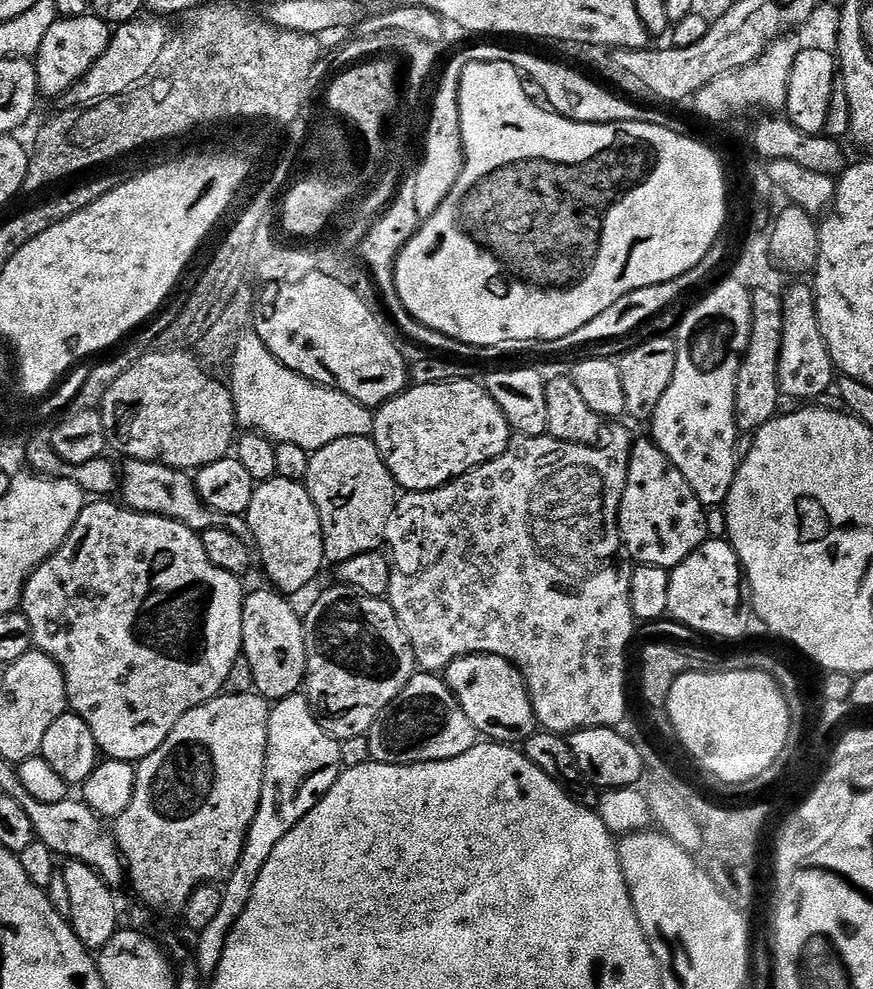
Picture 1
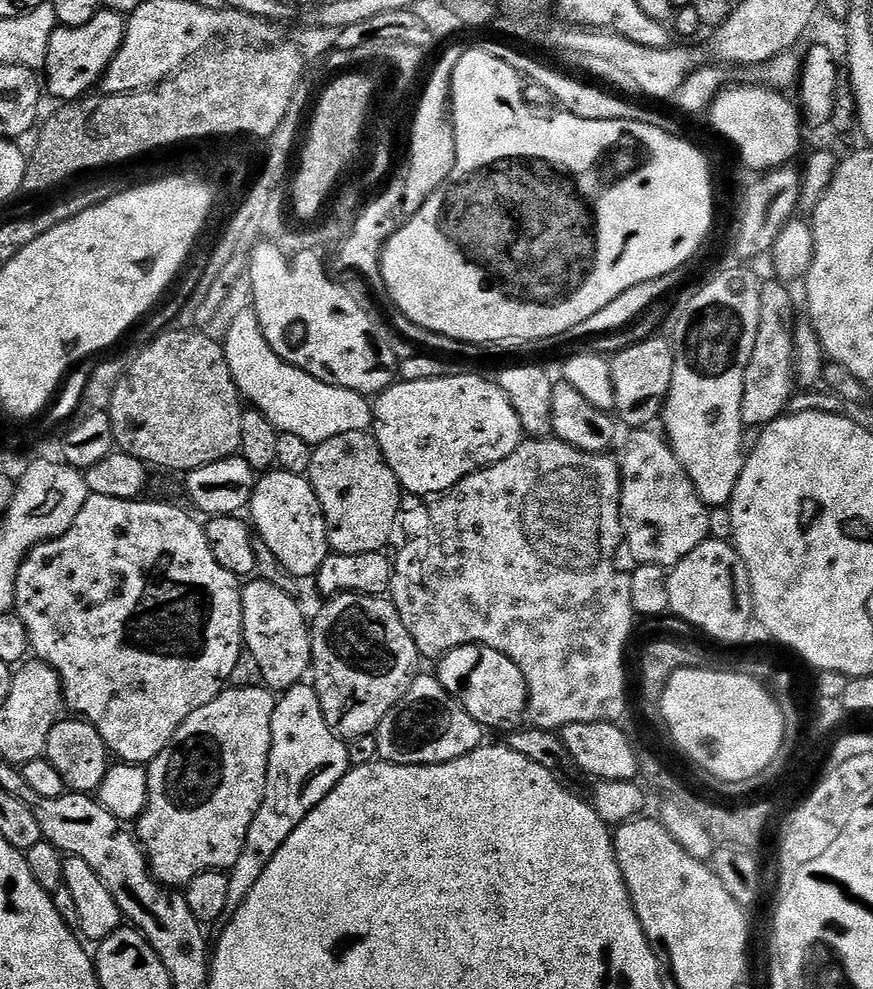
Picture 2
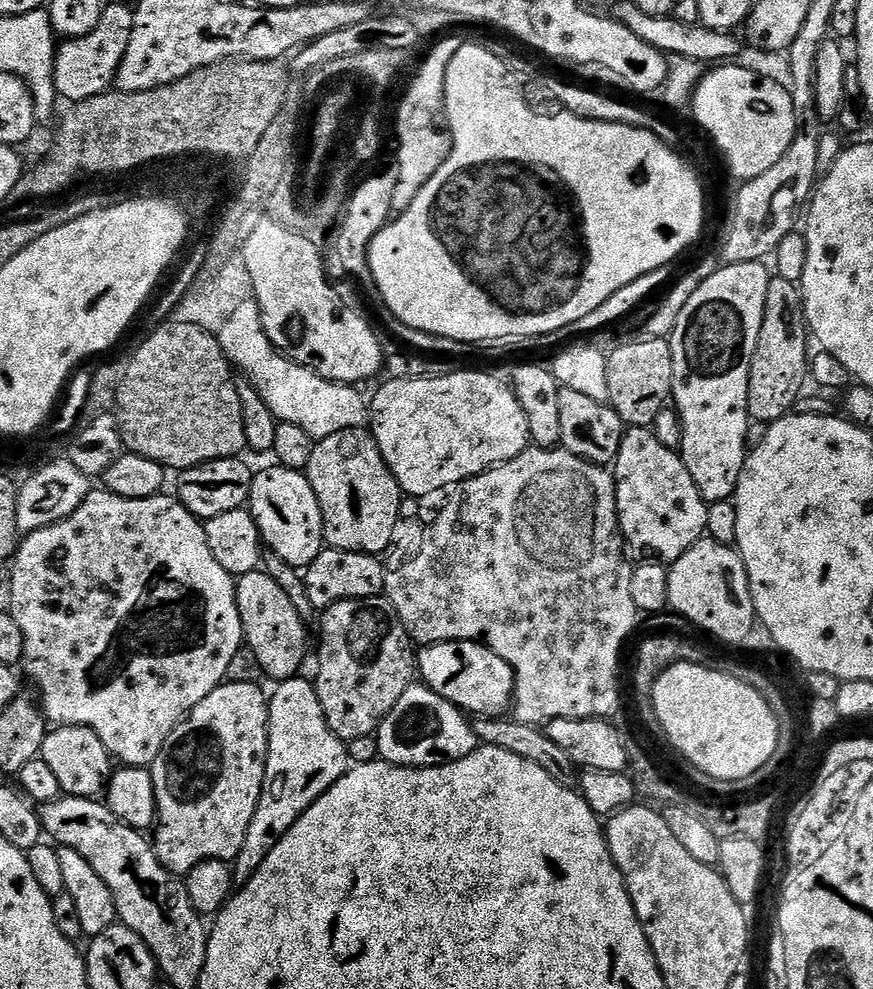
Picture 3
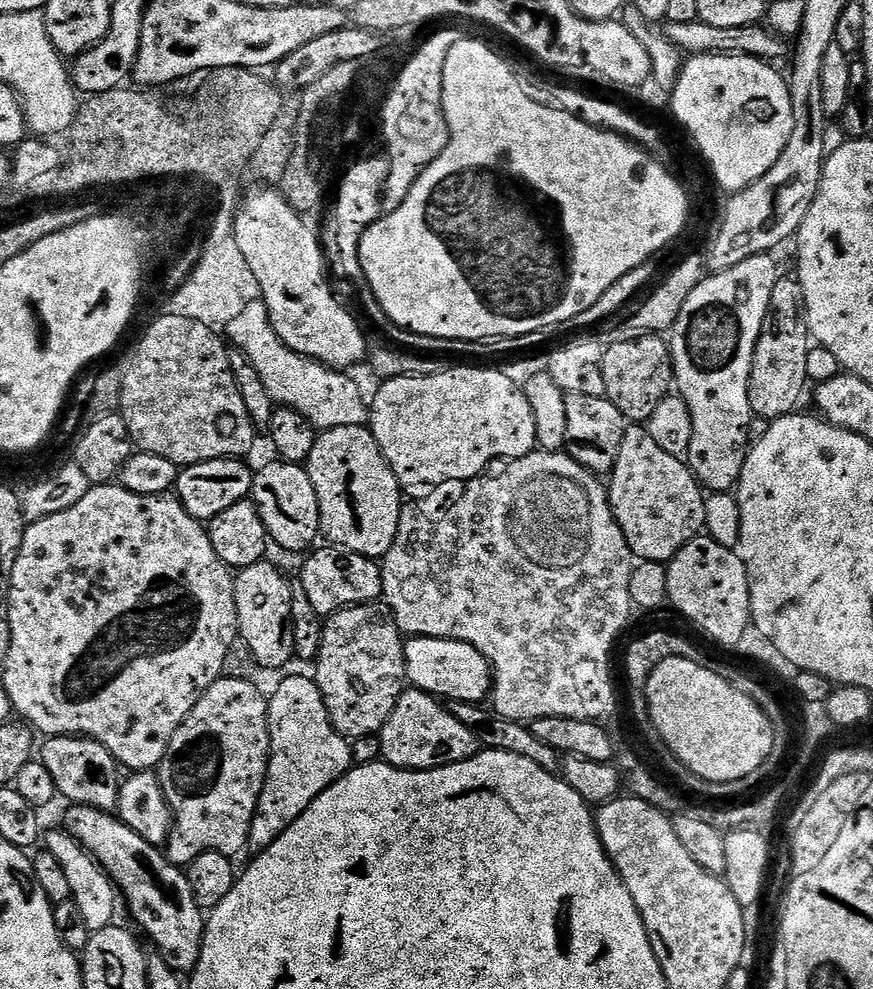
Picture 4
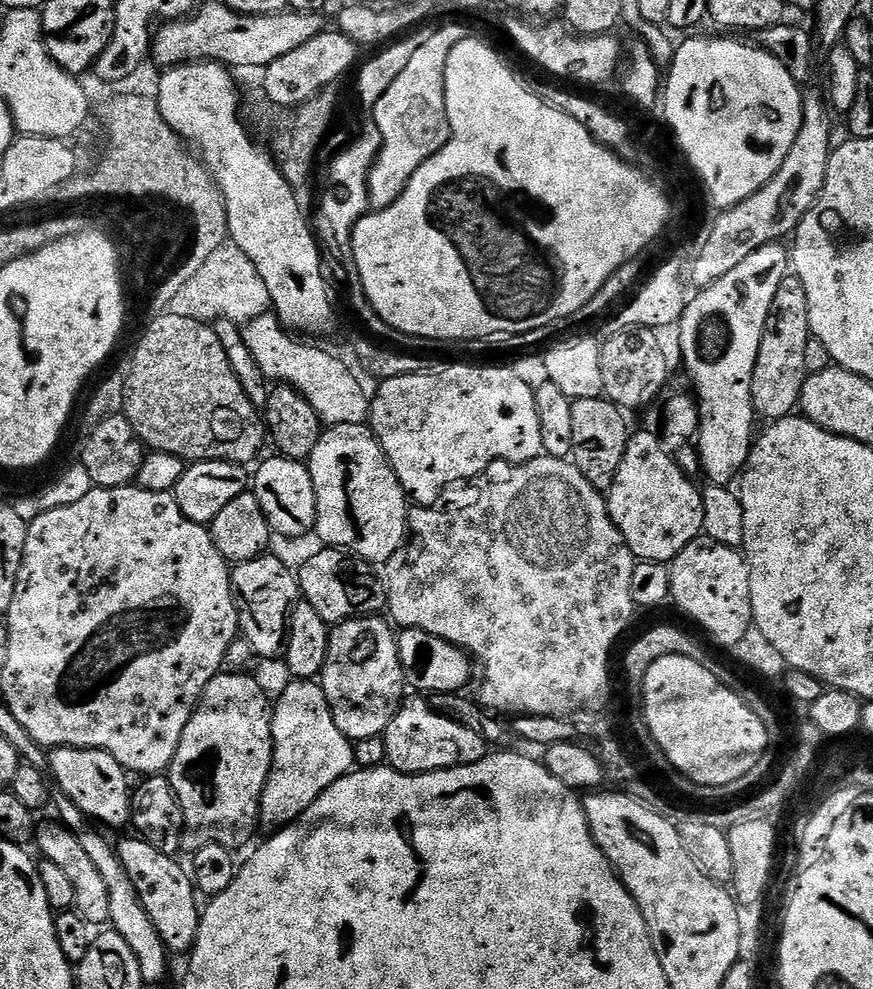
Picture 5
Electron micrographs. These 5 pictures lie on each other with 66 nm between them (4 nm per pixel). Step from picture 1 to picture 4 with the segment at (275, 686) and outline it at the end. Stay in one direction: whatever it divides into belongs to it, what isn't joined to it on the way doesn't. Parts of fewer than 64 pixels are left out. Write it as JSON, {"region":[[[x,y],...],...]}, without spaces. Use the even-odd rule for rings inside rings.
{"region":[[[267,559],[254,566],[239,569],[234,576],[234,598],[238,614],[239,639],[258,658],[258,662],[266,670],[284,668],[293,663],[294,630],[292,629],[292,584]]]}

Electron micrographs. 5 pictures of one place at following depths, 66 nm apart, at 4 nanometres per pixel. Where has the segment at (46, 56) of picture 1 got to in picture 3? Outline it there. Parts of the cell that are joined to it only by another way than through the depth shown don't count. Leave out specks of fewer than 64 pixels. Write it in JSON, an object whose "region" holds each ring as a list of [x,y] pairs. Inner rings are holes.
{"region":[[[105,3],[102,18],[98,18],[98,26],[94,26],[90,34],[65,39],[57,47],[54,84],[61,101],[81,104],[84,100],[101,96],[115,85],[122,58],[126,58],[126,46],[130,46],[132,14],[133,9],[129,5],[127,8],[124,4]]]}

